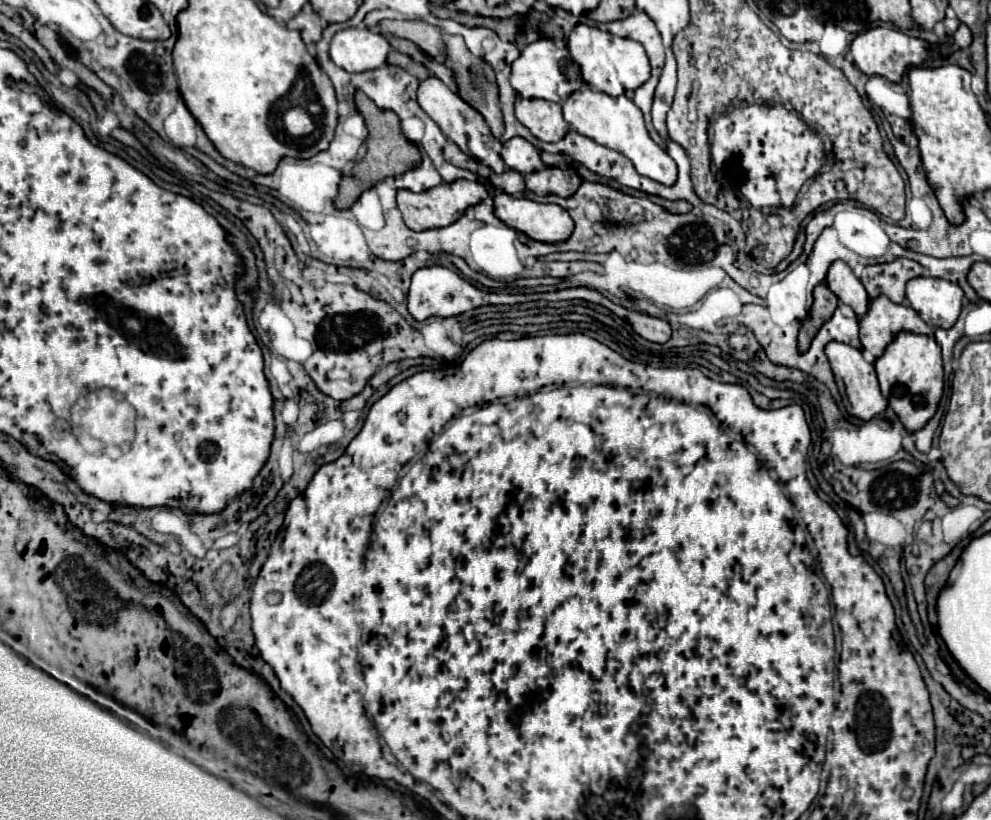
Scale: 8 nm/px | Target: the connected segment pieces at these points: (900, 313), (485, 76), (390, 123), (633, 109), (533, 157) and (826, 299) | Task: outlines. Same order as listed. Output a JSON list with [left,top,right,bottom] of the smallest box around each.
[[860,295,932,357],[446,35,504,139],[334,91,420,209],[564,85,676,185],[500,137,546,173],[798,285,838,353]]

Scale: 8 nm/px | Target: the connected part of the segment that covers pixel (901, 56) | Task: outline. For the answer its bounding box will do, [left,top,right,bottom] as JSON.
[852,27,928,83]

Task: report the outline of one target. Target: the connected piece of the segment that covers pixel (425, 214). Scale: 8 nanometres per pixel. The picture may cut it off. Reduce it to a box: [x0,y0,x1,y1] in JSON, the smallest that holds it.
[398,179,488,231]

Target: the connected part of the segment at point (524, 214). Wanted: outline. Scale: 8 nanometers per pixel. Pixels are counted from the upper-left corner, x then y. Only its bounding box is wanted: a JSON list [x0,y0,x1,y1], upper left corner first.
[494,193,574,243]

